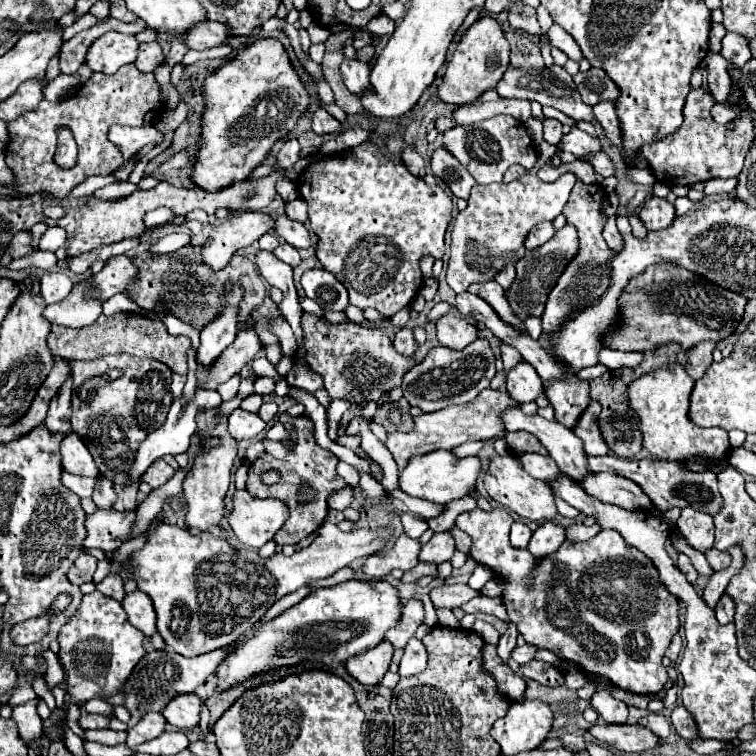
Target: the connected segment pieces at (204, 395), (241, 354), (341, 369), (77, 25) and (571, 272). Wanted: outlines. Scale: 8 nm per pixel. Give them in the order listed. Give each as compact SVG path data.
M203 387L195 389L195 397L191 401L187 401L185 397L179 397L177 401L173 401L173 405L169 409L169 415L167 415L167 421L159 429L155 429L151 435L147 435L147 439L139 445L139 451L137 451L137 457L135 457L135 465L133 465L133 479L139 479L141 473L145 473L147 467L155 459L161 459L163 455L185 453L189 449L191 435L197 429L197 415L203 413L203 411L211 411L211 409L219 407L221 401L223 399L221 399L219 391L215 391L215 389L203 389Z
M247 327L239 331L235 341L221 353L221 359L217 359L217 371L213 371L213 379L209 379L209 387L217 387L219 383L225 383L233 375L241 373L259 353L261 341L255 331L255 327Z
M303 313L301 323L307 363L325 379L325 389L333 399L343 399L347 393L353 393L355 401L377 401L385 391L399 387L401 375L415 365L411 357L395 351L391 339L379 327L363 327L351 321L333 325L309 313Z
M87 13L83 15L71 26L63 29L63 41L67 41L77 33L91 28L96 23L97 23L97 18L92 14Z
M577 179L571 197L563 209L563 215L567 217L567 223L577 227L579 233L579 251L565 267L563 275L559 277L557 285L549 293L545 313L543 313L543 331L549 337L553 345L553 337L559 333L559 329L569 321L569 317L585 311L585 307L595 305L603 293L611 287L613 275L611 275L611 257L613 249L603 241L603 225L607 223L607 215L603 213L603 201L605 193L601 185L585 185L581 179Z

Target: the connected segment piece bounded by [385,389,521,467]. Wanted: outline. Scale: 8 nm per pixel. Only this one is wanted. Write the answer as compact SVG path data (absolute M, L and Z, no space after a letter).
M483 389L475 401L465 403L461 407L447 407L435 413L425 413L421 417L415 417L415 429L411 433L389 433L385 447L393 453L393 459L399 467L405 467L407 461L413 455L425 455L437 449L455 449L457 445L463 445L467 441L479 441L479 439L493 439L505 431L503 413L509 407L521 407L507 391L493 391Z

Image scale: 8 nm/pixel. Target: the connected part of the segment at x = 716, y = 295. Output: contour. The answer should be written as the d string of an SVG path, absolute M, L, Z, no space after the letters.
M657 263L629 281L621 295L621 329L605 337L605 345L621 351L651 351L667 343L679 343L685 351L701 341L723 341L743 319L749 299L725 291L707 279L681 271L671 263Z

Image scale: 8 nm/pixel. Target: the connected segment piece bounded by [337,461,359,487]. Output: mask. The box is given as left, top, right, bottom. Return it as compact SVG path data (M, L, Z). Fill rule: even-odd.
M339 461L339 463L337 463L337 473L341 473L343 479L345 479L349 485L353 485L353 487L359 485L359 475L357 475L357 471L355 471L351 465Z

